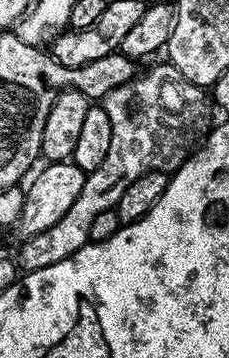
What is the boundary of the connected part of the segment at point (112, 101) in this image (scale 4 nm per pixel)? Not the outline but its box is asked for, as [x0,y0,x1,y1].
[17,64,213,273]

